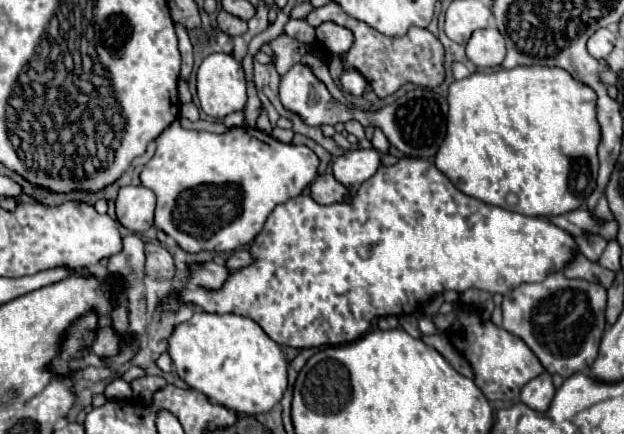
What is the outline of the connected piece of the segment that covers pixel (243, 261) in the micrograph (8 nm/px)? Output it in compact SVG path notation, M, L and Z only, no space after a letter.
M238 249L238 251L234 251L234 253L228 257L226 267L228 267L228 269L242 269L242 267L248 267L248 265L252 265L252 263L254 263L252 253L250 253L248 249Z

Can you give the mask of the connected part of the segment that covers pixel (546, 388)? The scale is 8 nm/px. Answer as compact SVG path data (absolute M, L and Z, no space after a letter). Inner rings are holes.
M542 373L540 377L528 381L520 393L520 401L524 405L528 405L530 409L536 409L538 413L548 411L552 397L554 397L556 389L552 385L552 377L548 373Z

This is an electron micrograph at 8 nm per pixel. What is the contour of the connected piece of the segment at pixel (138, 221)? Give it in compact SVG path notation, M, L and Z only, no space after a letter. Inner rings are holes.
M142 185L122 187L116 197L116 217L132 233L144 233L154 225L154 209L156 195Z

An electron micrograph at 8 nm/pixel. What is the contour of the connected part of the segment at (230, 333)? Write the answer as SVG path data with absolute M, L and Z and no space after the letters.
M206 311L192 315L190 321L174 329L168 353L176 373L188 383L188 387L236 413L266 413L286 391L288 361L284 351L258 323L242 315L218 315Z

